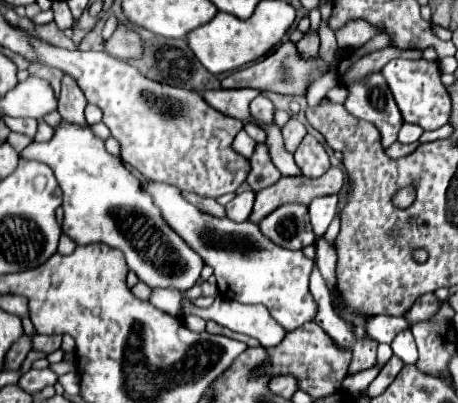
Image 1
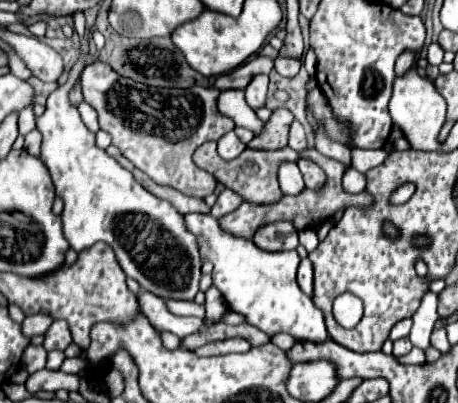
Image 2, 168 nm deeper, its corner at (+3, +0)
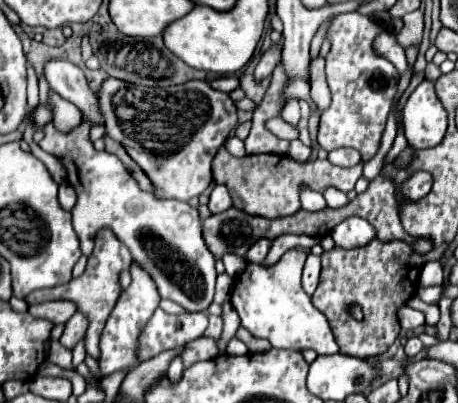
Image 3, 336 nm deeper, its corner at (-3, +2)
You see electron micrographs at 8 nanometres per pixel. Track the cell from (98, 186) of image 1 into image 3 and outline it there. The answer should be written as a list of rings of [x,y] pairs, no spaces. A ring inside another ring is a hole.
[[[86,121],[72,133],[58,133],[50,123],[44,127],[46,135],[38,143],[44,151],[56,155],[64,165],[68,182],[76,185],[76,189],[82,189],[76,191],[78,203],[72,209],[72,225],[78,233],[82,253],[90,255],[96,231],[108,227],[130,249],[132,259],[152,275],[162,299],[178,303],[188,313],[206,311],[214,299],[218,273],[214,269],[214,255],[202,239],[198,211],[186,201],[160,201],[142,191],[116,155],[96,151],[92,147],[89,132],[90,125]]]

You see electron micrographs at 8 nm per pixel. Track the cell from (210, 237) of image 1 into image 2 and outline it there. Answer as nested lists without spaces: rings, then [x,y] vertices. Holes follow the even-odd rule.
[[[202,213],[184,215],[186,229],[198,239],[200,259],[214,265],[214,285],[224,295],[228,307],[236,313],[246,315],[246,321],[268,335],[290,333],[294,339],[322,343],[328,337],[324,315],[314,307],[312,299],[302,293],[296,283],[296,269],[300,257],[296,251],[262,251],[254,247],[252,239],[240,239],[222,231],[218,219]]]

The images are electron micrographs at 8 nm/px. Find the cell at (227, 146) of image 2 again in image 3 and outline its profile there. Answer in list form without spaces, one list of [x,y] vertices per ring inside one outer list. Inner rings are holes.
[[[230,137],[224,145],[228,149],[228,153],[232,153],[234,157],[244,157],[246,151],[244,151],[244,141],[240,141],[238,137]]]

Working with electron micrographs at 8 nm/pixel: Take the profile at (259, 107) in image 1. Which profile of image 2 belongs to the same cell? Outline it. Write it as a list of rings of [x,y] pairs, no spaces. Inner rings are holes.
[[[256,75],[250,85],[246,87],[246,101],[252,109],[260,109],[266,103],[266,89],[268,89],[268,75]]]

